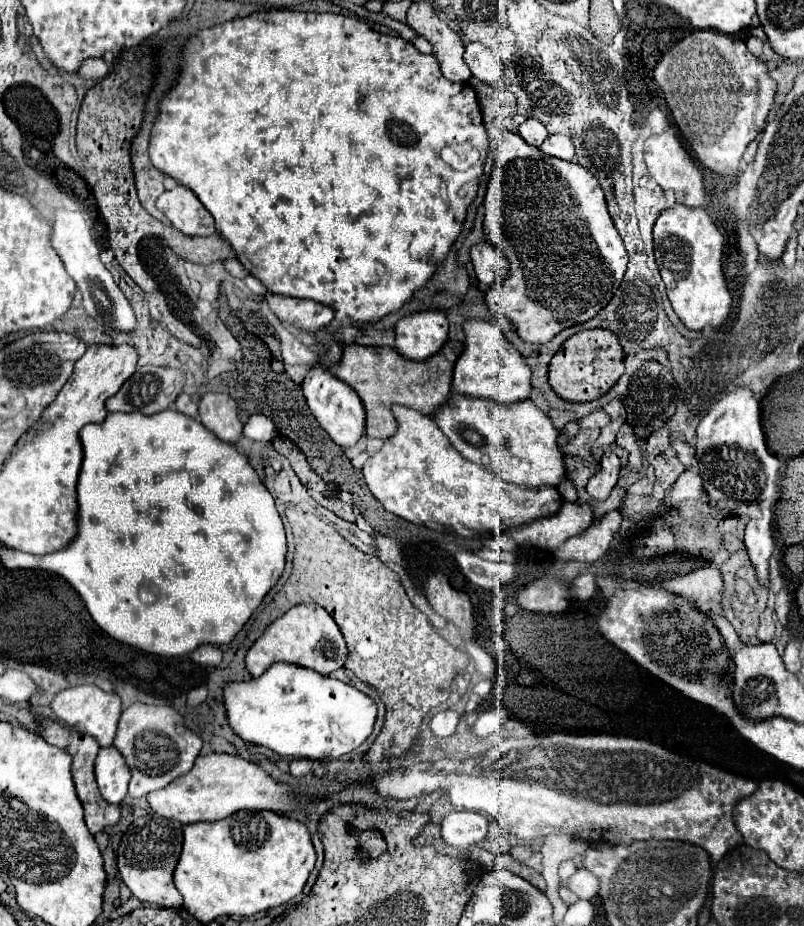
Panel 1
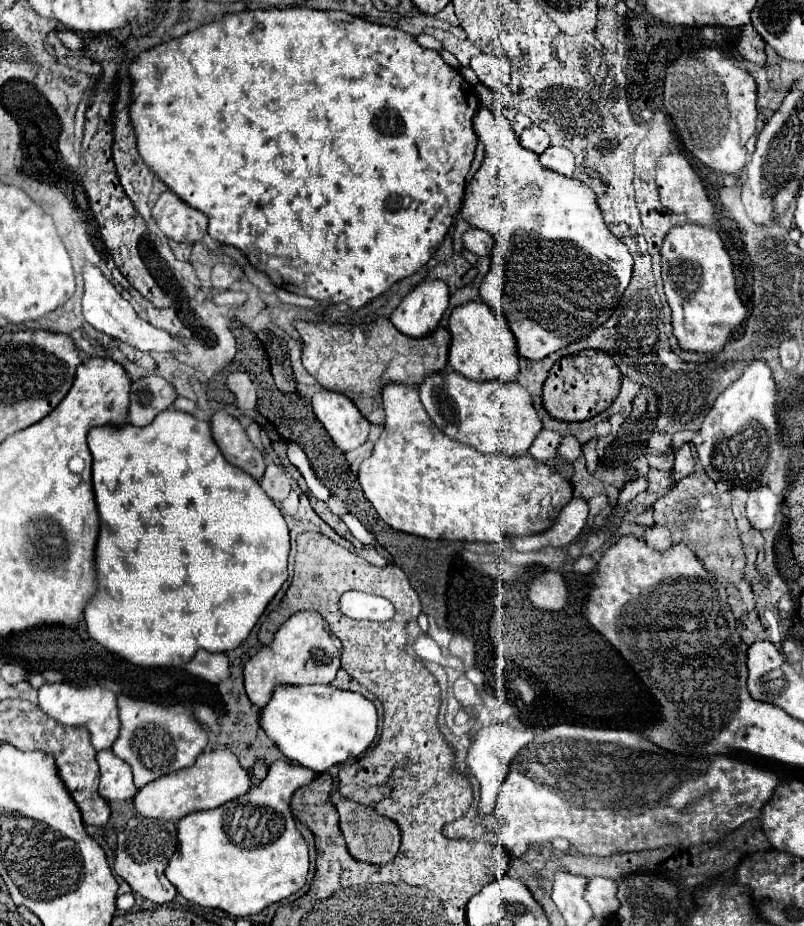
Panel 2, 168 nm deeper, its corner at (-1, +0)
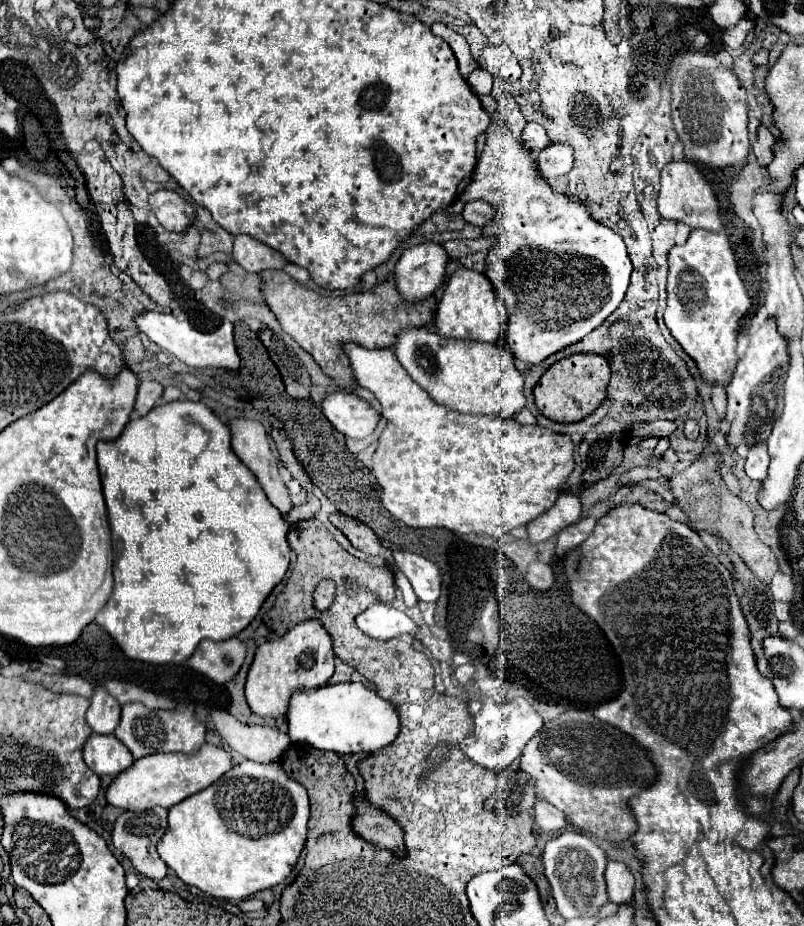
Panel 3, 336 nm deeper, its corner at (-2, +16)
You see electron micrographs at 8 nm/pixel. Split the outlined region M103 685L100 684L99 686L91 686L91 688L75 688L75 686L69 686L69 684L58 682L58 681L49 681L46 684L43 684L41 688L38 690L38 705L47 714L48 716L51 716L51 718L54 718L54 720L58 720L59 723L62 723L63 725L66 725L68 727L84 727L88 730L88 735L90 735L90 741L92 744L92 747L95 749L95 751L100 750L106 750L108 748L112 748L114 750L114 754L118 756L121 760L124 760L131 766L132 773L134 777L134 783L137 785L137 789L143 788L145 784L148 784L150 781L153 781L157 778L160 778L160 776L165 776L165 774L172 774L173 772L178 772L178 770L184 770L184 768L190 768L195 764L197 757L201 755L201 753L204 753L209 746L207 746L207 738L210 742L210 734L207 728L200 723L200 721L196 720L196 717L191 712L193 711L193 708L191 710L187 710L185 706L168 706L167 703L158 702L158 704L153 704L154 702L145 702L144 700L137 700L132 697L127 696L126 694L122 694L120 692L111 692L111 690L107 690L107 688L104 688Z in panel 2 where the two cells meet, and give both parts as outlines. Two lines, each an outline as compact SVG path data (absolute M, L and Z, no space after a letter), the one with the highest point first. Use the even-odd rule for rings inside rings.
M49 681L38 690L38 705L47 714L68 727L84 727L88 730L95 751L112 748L120 734L120 716L118 709L119 692L111 692L103 685L91 688L75 688L69 684Z
M119 692L118 695L118 709L119 709L119 716L120 716L120 734L119 737L117 737L117 740L115 740L112 749L114 750L114 754L118 756L121 760L124 760L131 766L132 773L134 777L134 783L137 785L137 789L143 788L145 784L148 784L150 781L153 781L157 778L160 778L160 776L165 776L165 774L172 774L173 772L178 772L178 770L184 770L184 768L190 768L195 764L197 757L201 755L201 753L204 753L209 746L207 746L207 738L210 742L210 734L207 728L200 723L200 721L196 720L196 717L191 712L193 711L193 708L191 710L187 710L185 706L168 706L167 703L158 702L158 704L153 704L154 702L145 702L144 700L137 700L132 697L127 696L126 694L122 694Z

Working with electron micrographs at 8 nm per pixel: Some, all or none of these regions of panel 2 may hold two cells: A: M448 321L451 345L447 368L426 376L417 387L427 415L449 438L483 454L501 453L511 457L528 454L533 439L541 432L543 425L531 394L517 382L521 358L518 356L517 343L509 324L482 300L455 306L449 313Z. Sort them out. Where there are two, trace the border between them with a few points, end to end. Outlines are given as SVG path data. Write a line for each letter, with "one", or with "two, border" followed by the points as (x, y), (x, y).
A: two, border (447, 368), (478, 381), (484, 379), (516, 381)

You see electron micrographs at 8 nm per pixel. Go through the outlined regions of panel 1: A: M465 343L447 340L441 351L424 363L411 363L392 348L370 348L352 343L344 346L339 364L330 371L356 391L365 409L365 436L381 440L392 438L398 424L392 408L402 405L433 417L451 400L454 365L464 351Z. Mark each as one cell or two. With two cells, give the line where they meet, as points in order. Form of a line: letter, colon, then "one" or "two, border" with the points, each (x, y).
A: one

